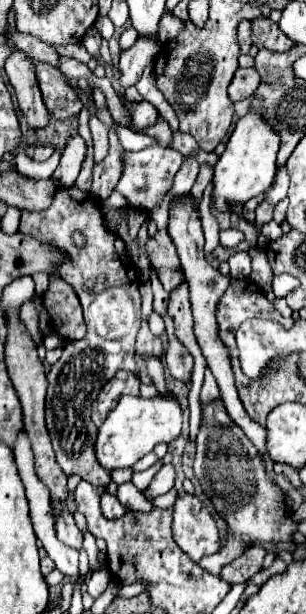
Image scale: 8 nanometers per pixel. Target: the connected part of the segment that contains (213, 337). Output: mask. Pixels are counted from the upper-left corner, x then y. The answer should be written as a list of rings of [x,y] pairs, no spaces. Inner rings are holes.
[[[190,196],[182,198],[178,204],[174,204],[170,208],[170,222],[168,222],[168,232],[170,232],[170,238],[178,250],[178,256],[180,256],[180,262],[182,262],[182,268],[184,268],[184,276],[186,276],[186,282],[188,282],[188,288],[190,288],[190,304],[192,304],[192,312],[194,312],[194,334],[196,334],[196,340],[198,340],[198,346],[206,358],[206,364],[210,368],[210,372],[214,374],[216,382],[218,382],[218,388],[220,388],[220,398],[224,402],[224,408],[228,412],[228,416],[232,418],[232,422],[236,422],[236,426],[240,426],[244,430],[244,434],[250,438],[250,442],[260,450],[260,452],[266,452],[266,446],[264,446],[264,426],[252,422],[252,418],[248,418],[240,398],[238,398],[238,392],[236,392],[236,386],[234,386],[234,374],[232,374],[232,364],[230,364],[230,352],[228,348],[224,346],[224,342],[220,340],[220,334],[218,334],[218,322],[216,322],[216,306],[220,302],[220,298],[224,296],[226,288],[232,279],[230,275],[222,275],[216,268],[212,268],[206,260],[204,260],[204,252],[202,252],[202,246],[204,246],[204,234],[202,234],[202,226],[200,226],[200,214],[198,210],[194,208],[194,202]]]

